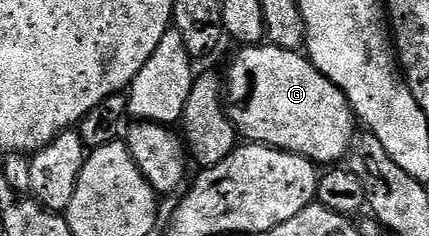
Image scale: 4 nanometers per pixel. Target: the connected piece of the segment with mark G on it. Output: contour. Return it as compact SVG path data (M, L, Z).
M247 45L235 55L231 68L225 74L225 106L236 132L244 140L264 147L276 147L279 151L292 151L304 155L316 165L335 165L348 154L356 138L357 120L347 102L345 93L329 81L307 58L297 51L286 51L270 45Z

